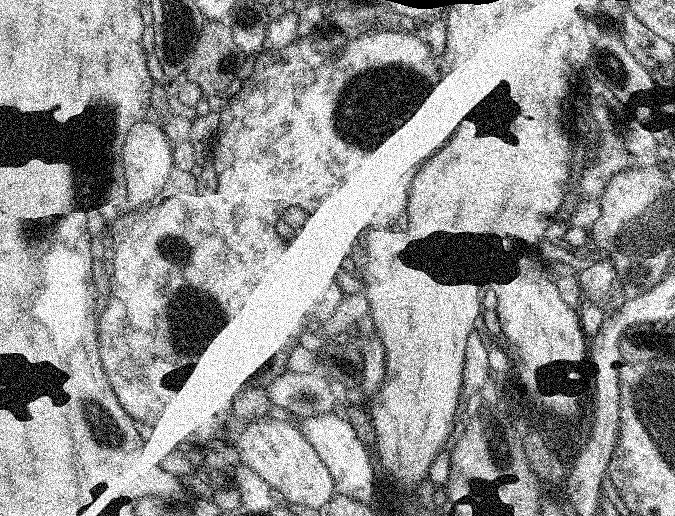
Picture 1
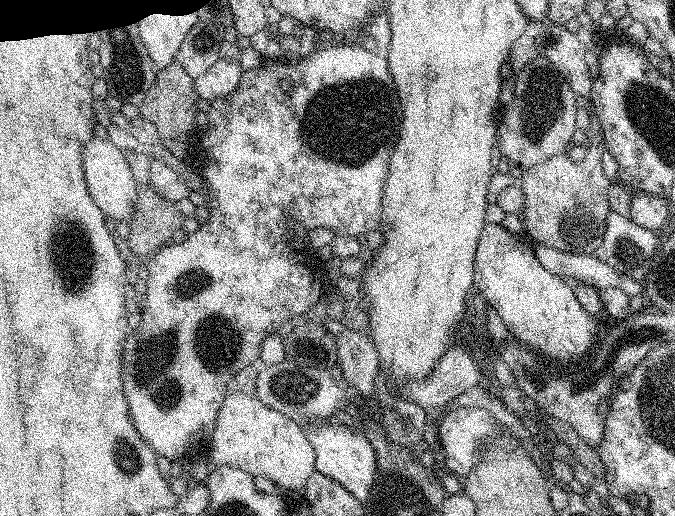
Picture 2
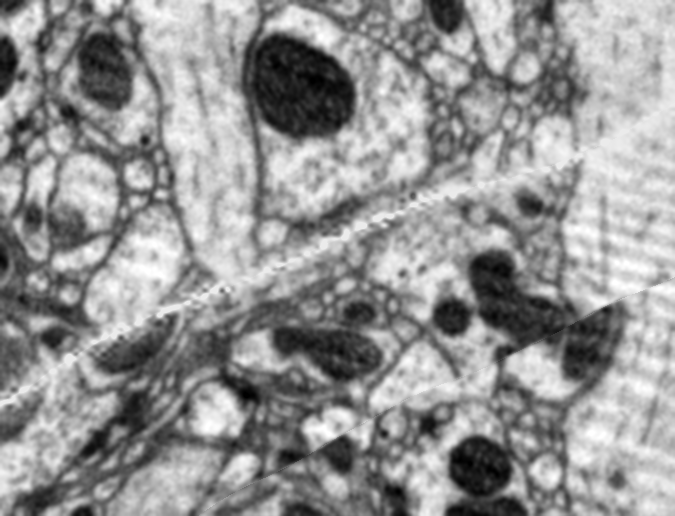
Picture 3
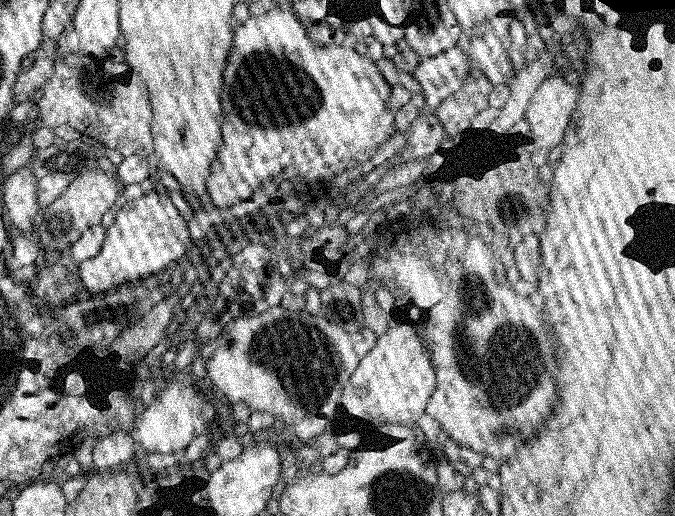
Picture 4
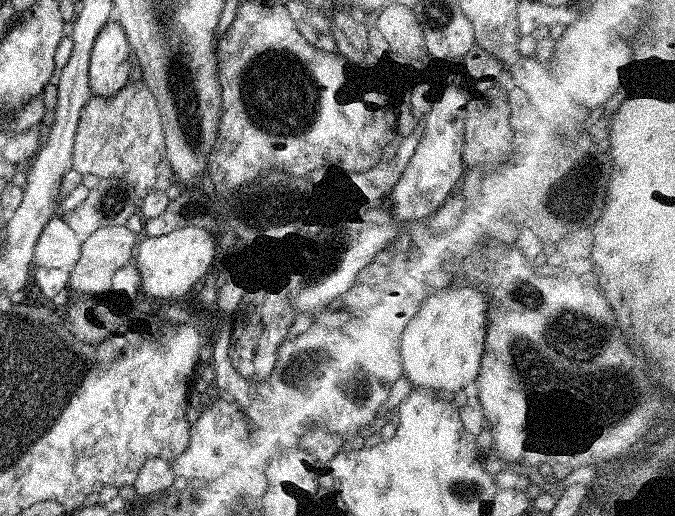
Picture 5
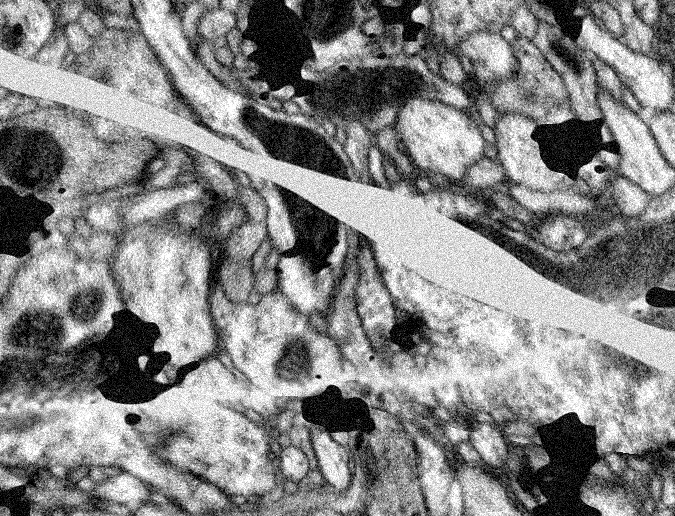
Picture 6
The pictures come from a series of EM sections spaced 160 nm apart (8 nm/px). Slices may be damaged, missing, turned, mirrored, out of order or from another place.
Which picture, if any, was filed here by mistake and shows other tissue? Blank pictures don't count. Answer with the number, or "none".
none

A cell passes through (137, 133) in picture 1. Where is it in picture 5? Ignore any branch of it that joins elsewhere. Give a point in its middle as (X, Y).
(593, 67)

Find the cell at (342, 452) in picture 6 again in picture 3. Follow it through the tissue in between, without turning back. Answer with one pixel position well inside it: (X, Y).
(324, 435)

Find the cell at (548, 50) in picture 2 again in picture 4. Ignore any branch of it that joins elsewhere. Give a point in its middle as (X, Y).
(33, 79)

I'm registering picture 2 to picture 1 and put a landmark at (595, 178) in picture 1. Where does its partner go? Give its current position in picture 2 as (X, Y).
(506, 155)

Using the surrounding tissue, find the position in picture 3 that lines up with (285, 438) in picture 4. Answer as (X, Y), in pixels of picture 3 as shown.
(332, 421)

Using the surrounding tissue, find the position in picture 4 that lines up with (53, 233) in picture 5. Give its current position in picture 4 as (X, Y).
(28, 189)

